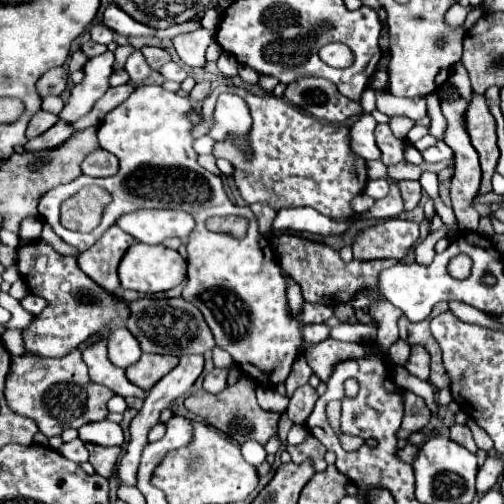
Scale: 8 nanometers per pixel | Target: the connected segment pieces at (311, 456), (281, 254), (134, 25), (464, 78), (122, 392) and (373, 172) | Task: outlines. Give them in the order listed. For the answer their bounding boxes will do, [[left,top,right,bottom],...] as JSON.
[[287,436,327,472],[275,234,397,304],[105,4,153,36],[448,61,472,102],[83,338,145,398],[367,160,393,184]]

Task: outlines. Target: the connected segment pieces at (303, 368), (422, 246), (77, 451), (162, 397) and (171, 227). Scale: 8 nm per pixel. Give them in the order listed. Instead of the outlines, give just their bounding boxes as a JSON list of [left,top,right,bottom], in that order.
[[284,354,313,398],[414,224,449,266],[59,438,89,464],[119,356,203,486],[117,210,195,244]]

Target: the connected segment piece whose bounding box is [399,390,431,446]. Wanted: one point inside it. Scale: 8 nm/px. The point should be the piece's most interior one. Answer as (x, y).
(417, 415)

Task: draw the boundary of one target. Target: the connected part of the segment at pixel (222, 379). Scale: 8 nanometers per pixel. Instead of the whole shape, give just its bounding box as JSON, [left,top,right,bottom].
[203,368,229,392]

